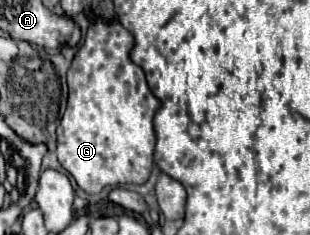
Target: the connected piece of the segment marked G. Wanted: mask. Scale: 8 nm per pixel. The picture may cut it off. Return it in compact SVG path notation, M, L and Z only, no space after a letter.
M114 19L110 23L104 23L104 21L96 21L88 27L88 33L84 37L84 43L78 47L74 59L72 59L72 65L68 69L68 87L70 87L70 93L68 93L68 107L62 115L62 121L58 125L58 131L56 131L56 137L58 137L58 161L60 165L74 177L74 181L78 183L78 187L84 191L84 193L100 193L104 187L116 187L116 185L130 185L130 183L146 183L148 177L150 177L150 171L152 171L152 165L154 165L154 159L152 159L152 153L154 153L154 141L156 141L156 135L154 135L154 125L152 125L152 119L156 115L156 111L160 109L160 101L154 97L154 93L148 89L148 83L146 83L146 77L144 77L144 71L134 65L130 61L130 49L134 45L134 37Z

